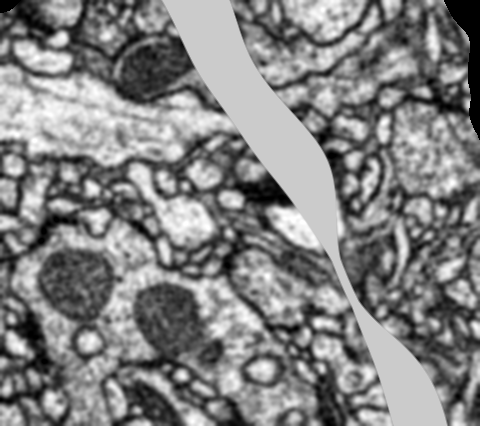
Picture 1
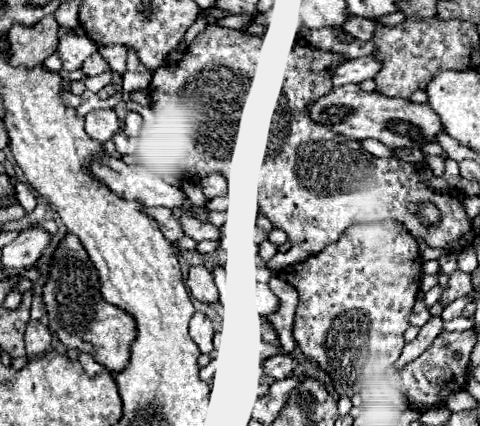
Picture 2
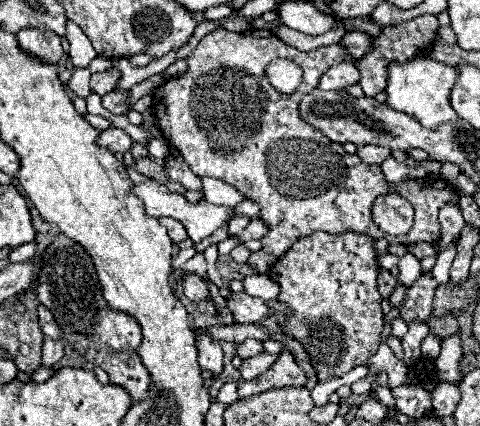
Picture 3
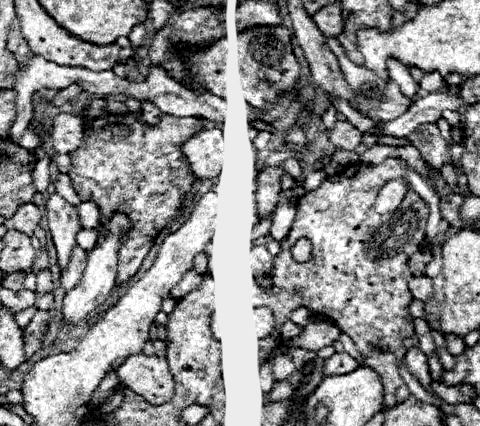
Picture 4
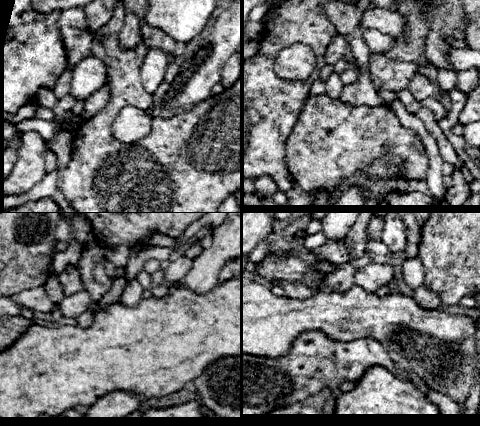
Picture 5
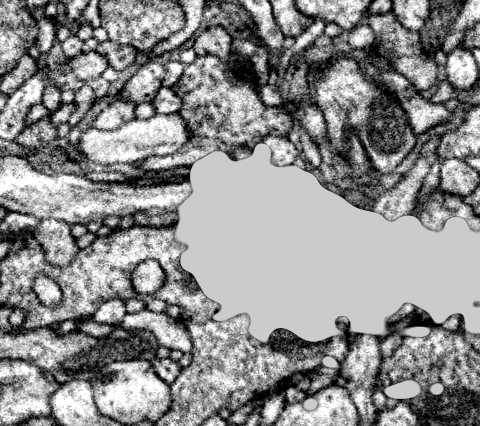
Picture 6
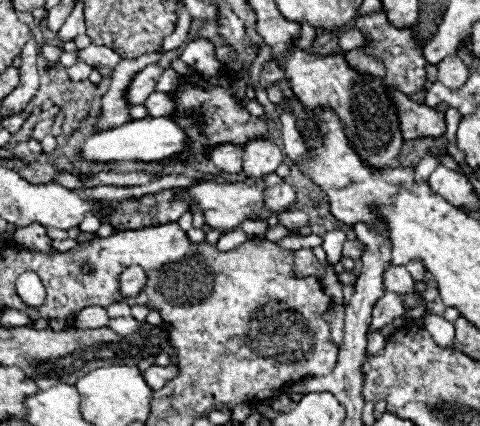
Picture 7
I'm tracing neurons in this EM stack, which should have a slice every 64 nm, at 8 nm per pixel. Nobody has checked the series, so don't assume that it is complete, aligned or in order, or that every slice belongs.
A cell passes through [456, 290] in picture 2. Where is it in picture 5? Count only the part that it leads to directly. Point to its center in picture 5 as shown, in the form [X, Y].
[386, 73]

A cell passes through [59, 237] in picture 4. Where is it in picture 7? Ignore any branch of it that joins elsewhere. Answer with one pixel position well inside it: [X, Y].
[141, 85]

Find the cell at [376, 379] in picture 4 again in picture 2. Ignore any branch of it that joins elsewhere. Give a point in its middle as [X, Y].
[468, 104]

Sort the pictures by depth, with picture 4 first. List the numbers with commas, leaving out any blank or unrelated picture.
4, 6, 7, 1, 5, 3, 2

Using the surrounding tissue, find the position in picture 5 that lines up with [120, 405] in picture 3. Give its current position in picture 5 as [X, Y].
[384, 378]

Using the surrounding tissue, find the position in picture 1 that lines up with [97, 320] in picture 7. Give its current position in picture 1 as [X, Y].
[206, 406]

